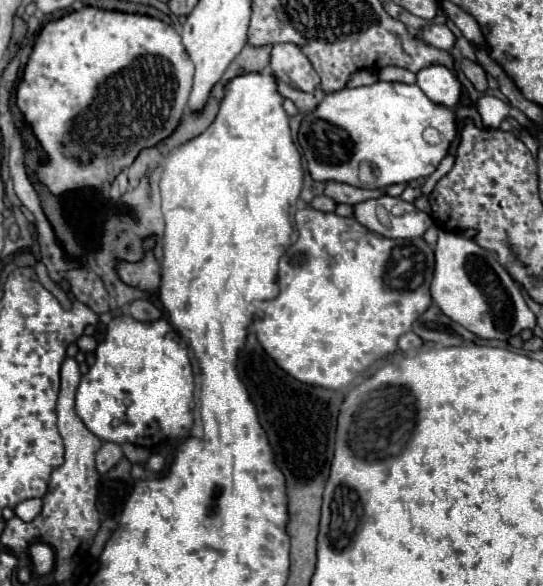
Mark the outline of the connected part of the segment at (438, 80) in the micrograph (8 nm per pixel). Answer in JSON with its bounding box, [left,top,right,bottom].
[417,65,461,107]

